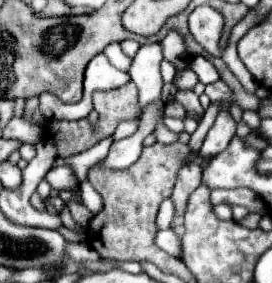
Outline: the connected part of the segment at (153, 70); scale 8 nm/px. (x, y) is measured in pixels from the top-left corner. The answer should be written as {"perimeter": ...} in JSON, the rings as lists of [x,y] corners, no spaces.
{"perimeter":[[[144,44],[132,58],[128,74],[140,90],[140,108],[146,108],[148,102],[160,98],[162,84],[164,84],[160,76],[162,58],[164,56],[160,44]]]}

